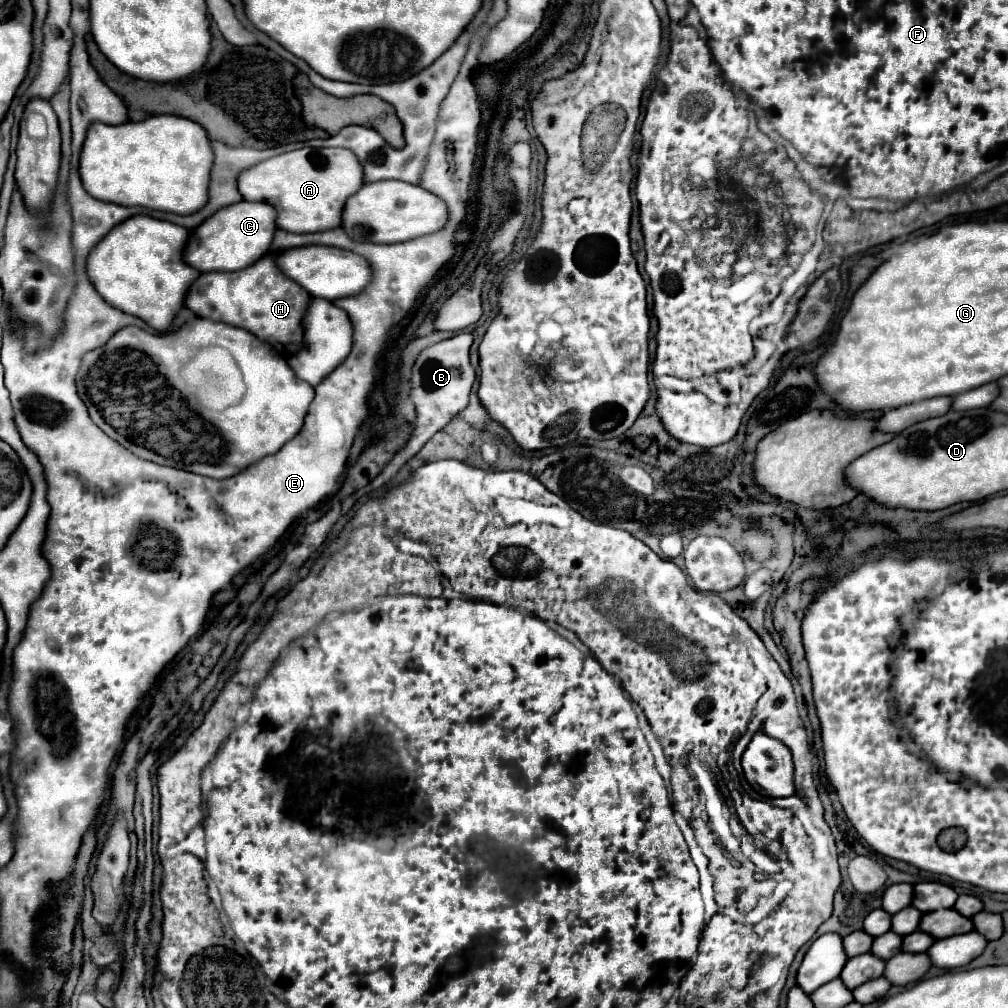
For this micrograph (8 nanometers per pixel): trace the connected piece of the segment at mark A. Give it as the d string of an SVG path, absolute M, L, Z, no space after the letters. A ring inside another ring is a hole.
M340 147L296 149L276 155L240 173L238 191L246 201L264 201L276 207L276 225L290 233L320 233L342 225L342 209L364 183L364 169L352 151Z

